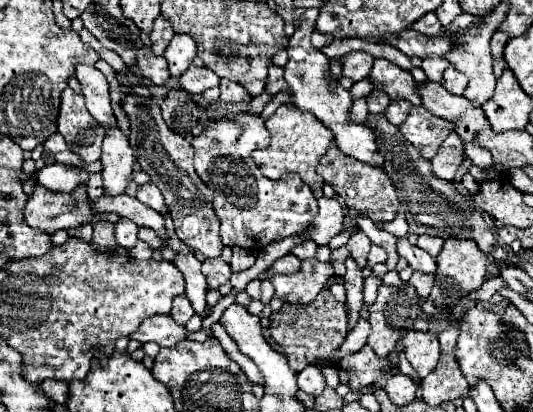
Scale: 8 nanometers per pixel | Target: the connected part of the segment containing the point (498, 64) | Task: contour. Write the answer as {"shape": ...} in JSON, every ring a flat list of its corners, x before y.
{"shape":[[494,32,492,36,492,60,494,60,494,70,498,70,498,76,504,72,506,62,504,62,504,46,510,40,508,34,504,32]]}

